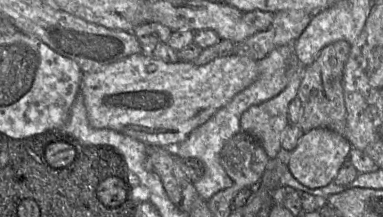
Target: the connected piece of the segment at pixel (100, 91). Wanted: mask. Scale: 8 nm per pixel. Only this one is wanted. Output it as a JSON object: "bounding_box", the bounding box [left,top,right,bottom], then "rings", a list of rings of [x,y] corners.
{"bounding_box":[81,54,258,147],"rings":[[[133,54],[99,71],[86,73],[81,80],[88,119],[92,127],[111,129],[137,139],[148,146],[165,147],[182,143],[197,127],[208,121],[235,95],[252,84],[258,76],[257,61],[240,55],[216,58],[205,65],[177,61],[166,63],[152,55]]]}

